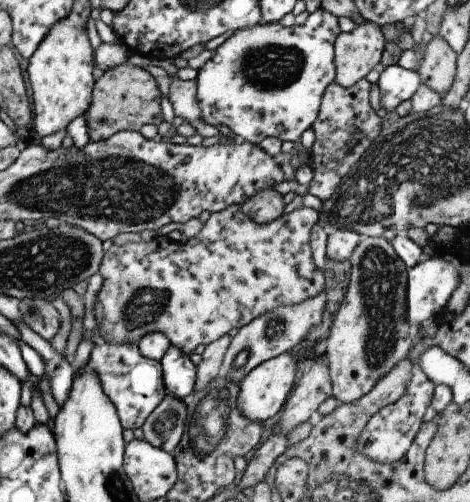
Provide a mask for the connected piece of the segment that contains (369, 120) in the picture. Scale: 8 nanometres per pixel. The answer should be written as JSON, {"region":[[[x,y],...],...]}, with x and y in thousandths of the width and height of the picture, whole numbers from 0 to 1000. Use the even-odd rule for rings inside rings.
{"region":[[[779,155],[738,175],[704,163],[683,191],[674,231],[660,251],[668,267],[666,291],[655,297],[657,331],[666,341],[666,353],[655,365],[655,382],[683,402],[704,394],[709,380],[728,365],[736,343],[768,315],[768,307],[811,263],[811,237],[798,227],[781,197],[785,169]]]}

